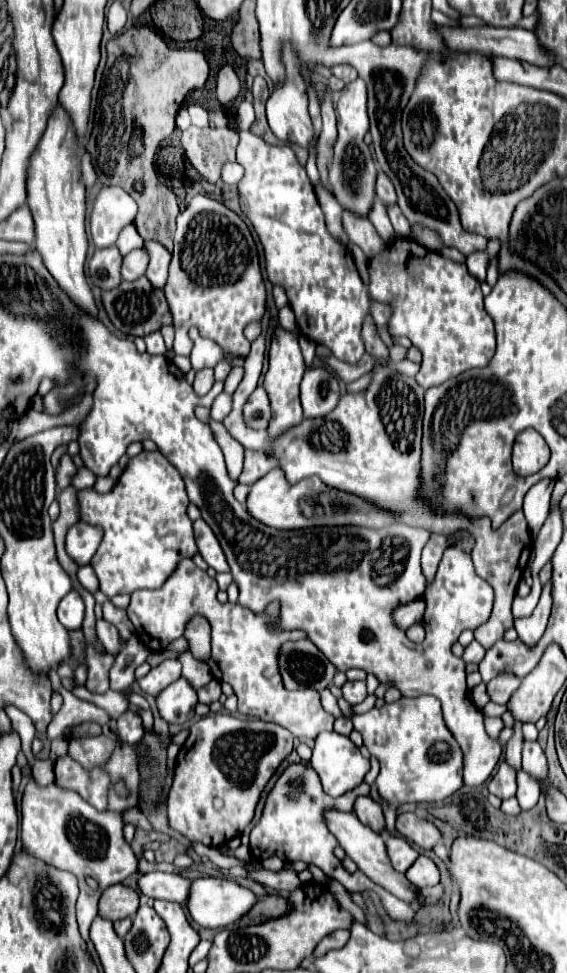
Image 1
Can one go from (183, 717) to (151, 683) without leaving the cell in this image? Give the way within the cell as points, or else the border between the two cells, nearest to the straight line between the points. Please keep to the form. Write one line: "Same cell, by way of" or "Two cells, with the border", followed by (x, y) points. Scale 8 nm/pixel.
Two cells, with the border (156, 697), (159, 696), (161, 691), (165, 690), (167, 685), (171, 685), (171, 683), (182, 677)

